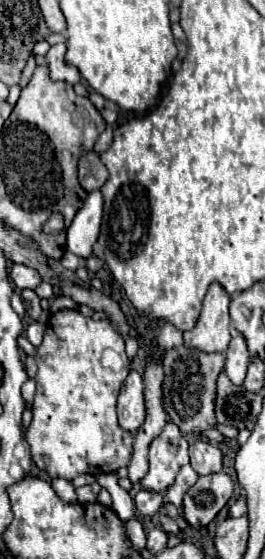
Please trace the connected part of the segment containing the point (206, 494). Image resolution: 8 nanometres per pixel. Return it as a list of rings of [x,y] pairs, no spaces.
[[[227,473],[199,477],[183,497],[183,517],[191,527],[209,525],[233,495],[233,481]]]

